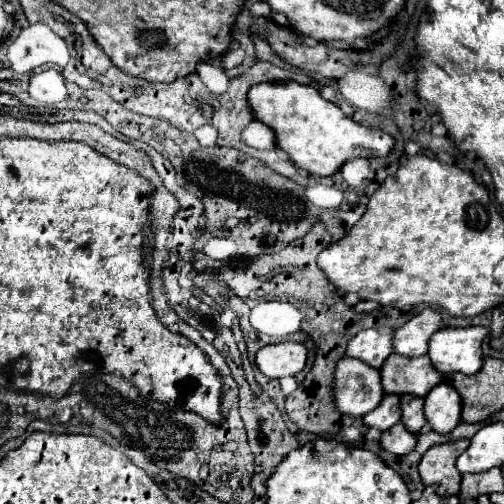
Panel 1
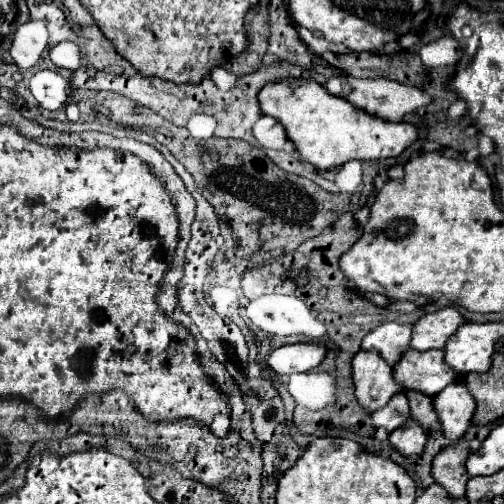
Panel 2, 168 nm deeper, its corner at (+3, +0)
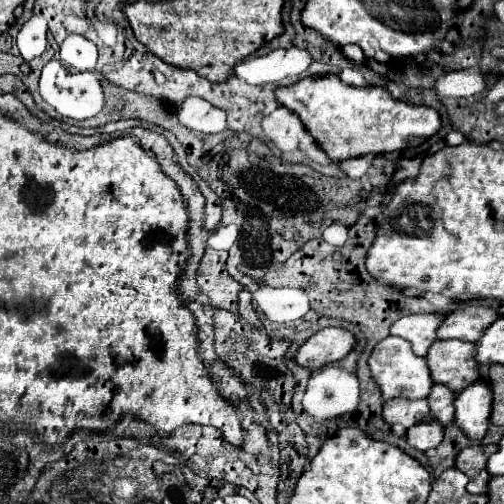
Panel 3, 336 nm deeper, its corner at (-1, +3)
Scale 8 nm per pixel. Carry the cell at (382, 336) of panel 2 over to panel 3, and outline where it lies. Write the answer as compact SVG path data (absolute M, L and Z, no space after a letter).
M420 313L420 315L408 315L402 317L392 325L392 335L400 335L412 343L412 349L416 355L424 357L436 341L436 329L440 327L440 321L444 321L444 315L440 313Z

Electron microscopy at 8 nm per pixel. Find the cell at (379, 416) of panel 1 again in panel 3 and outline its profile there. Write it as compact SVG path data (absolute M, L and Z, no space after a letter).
M392 399L384 403L384 419L386 423L394 425L400 423L404 427L412 427L430 417L428 401L426 399Z

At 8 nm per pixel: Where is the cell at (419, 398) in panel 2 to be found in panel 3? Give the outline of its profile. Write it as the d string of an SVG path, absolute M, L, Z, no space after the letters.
M434 385L432 393L428 397L432 417L438 419L442 425L452 423L452 417L454 417L454 411L456 411L456 409L452 409L452 399L454 397L456 397L456 393L452 393L446 385Z

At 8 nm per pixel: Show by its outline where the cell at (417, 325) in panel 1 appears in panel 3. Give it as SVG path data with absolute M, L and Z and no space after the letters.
M470 305L446 315L444 323L438 329L438 339L460 339L460 341L478 341L480 333L488 329L492 321L500 317L498 309Z

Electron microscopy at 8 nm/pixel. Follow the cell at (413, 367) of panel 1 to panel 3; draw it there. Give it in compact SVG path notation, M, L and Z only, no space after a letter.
M456 339L436 341L430 347L426 361L434 383L442 383L454 393L464 391L468 385L480 379L480 363L476 361L474 343Z

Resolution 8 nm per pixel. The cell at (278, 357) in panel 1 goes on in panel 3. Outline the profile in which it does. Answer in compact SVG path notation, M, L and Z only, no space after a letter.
M326 327L314 333L296 353L296 361L308 369L320 369L344 359L356 347L356 337L342 327Z

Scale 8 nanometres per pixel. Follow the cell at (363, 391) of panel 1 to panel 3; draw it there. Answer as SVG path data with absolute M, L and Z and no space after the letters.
M386 337L384 341L380 341L370 357L370 371L374 381L380 385L382 389L382 397L384 399L394 399L394 397L406 397L406 399L422 399L428 397L428 393L432 391L432 377L430 377L430 369L424 357L416 357L412 351L410 341L402 339L402 337Z

